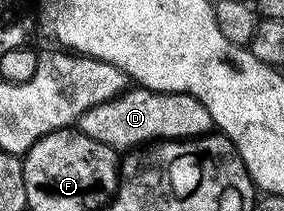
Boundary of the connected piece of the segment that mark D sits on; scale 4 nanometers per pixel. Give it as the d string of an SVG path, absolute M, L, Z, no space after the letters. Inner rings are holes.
M130 86L115 100L105 100L92 106L78 119L76 127L79 132L88 134L88 138L96 138L96 142L104 142L104 146L123 150L122 148L138 148L141 144L153 145L155 142L167 140L192 140L195 136L207 135L214 128L214 123L204 102L200 102L188 92L157 92L151 88Z

